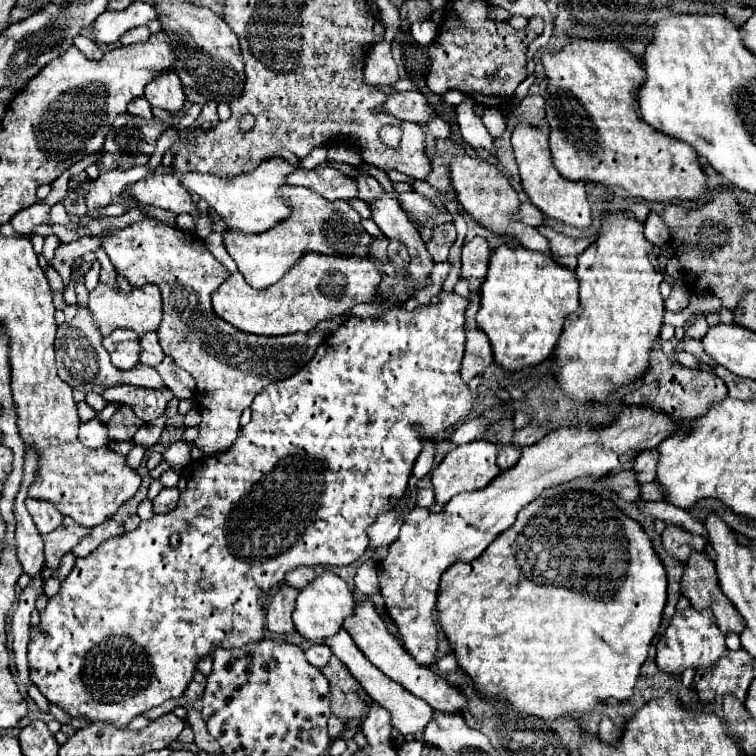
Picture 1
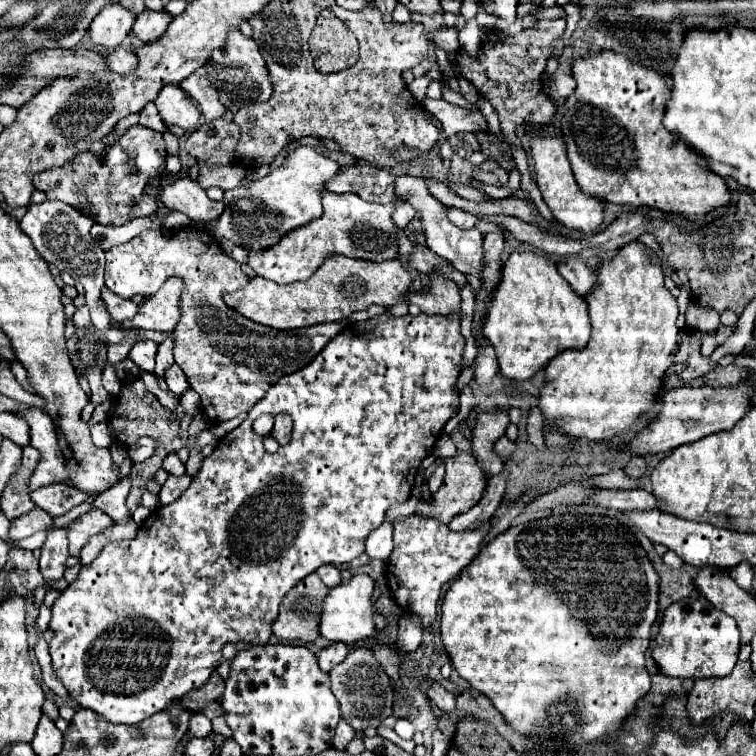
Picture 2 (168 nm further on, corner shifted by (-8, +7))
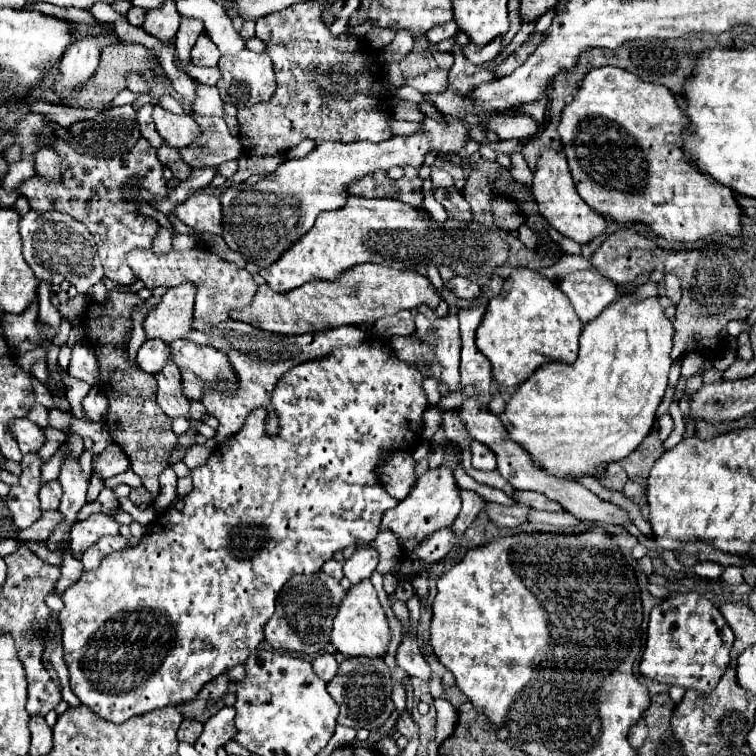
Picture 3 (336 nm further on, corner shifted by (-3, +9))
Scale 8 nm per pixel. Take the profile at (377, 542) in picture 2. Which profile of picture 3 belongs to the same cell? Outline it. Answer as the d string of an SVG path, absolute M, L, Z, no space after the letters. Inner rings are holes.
M359 547L351 559L345 561L343 573L351 583L359 583L363 579L369 579L375 571L379 561L379 551L375 547Z

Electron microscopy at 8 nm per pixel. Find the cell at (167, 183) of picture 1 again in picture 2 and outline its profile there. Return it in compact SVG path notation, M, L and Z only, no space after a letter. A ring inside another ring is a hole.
M188 177L176 179L174 183L162 187L160 189L160 201L166 207L184 213L192 221L206 221L208 223L212 219L218 219L224 211L222 201L208 199L204 189Z

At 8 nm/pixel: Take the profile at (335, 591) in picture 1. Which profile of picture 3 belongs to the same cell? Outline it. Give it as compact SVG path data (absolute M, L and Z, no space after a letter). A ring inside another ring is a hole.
M365 579L359 585L351 585L351 589L343 597L343 601L337 609L337 615L333 619L331 643L335 645L335 649L347 657L361 657L361 655L383 657L387 651L389 639L391 639L391 635L389 635L387 617L385 617L385 611L377 599L371 579Z

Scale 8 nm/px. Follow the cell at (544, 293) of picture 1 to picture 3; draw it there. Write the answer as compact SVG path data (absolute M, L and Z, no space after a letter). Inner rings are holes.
M515 267L503 289L487 305L487 313L477 327L477 347L491 361L493 379L503 387L521 385L535 369L549 361L573 363L583 323L573 313L573 305L559 285L529 267Z

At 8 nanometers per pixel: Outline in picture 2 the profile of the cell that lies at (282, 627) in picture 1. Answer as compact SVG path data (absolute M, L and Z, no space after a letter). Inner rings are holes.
M312 573L294 585L280 603L280 615L272 625L274 637L284 643L314 643L320 637L318 619L328 591L330 589L322 583L318 573Z

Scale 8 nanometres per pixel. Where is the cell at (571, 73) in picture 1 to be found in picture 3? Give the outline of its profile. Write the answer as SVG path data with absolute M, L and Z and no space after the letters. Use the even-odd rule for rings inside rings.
M611 65L589 69L575 99L565 105L559 123L563 153L573 173L577 193L603 217L621 223L643 221L671 243L693 243L717 233L739 235L741 207L737 205L733 191L707 173L699 173L699 169L687 161L685 151L671 141L677 139L687 125L687 117L667 87L643 81L633 73Z

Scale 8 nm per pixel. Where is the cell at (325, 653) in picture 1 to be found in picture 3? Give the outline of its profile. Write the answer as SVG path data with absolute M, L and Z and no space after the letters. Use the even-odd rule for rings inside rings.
M323 651L323 653L315 655L311 663L313 663L315 673L317 673L323 681L331 681L331 677L335 677L335 673L337 673L337 659L335 659L333 653Z

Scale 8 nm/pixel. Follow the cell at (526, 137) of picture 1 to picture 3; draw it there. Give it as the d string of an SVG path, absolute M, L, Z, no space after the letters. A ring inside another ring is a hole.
M543 149L537 161L535 179L533 179L533 197L539 205L539 213L565 237L577 241L577 243L589 243L593 237L605 233L605 217L597 211L589 209L589 205L579 197L575 183L571 179L571 171L567 167L567 159L561 151L555 149Z

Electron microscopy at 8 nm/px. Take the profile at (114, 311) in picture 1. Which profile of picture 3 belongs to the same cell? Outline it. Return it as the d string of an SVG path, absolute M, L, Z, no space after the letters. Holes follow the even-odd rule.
M191 283L169 287L161 303L155 305L143 321L147 337L163 339L167 343L183 339L187 331L191 331L195 291L197 289Z

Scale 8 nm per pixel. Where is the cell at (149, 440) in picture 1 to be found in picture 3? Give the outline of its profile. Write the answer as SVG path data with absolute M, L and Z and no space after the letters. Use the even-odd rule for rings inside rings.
M111 443L101 455L93 457L93 469L99 473L101 479L109 479L113 475L119 475L129 469L129 459L123 453L123 449L115 443Z

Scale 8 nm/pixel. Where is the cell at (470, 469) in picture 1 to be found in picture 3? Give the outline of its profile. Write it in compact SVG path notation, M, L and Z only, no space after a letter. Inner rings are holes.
M441 465L433 471L427 471L421 477L417 477L411 493L403 501L399 501L399 505L395 509L385 511L381 529L389 529L389 531L397 533L401 539L411 539L411 537L425 539L433 531L453 525L459 511L461 511L461 487L457 485L457 481L453 477L451 467Z

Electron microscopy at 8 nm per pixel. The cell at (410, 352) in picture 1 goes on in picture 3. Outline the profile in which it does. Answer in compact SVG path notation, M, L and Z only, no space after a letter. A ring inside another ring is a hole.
M367 337L361 345L337 347L327 357L311 359L285 373L277 381L271 397L271 407L281 419L279 435L269 437L263 429L267 409L265 407L253 409L245 419L241 431L219 443L213 455L207 459L207 463L191 471L193 489L187 495L179 497L183 501L183 509L169 507L165 513L159 515L159 519L147 525L147 533L135 547L127 547L123 551L111 553L109 557L105 557L105 561L101 561L101 565L95 571L83 571L79 581L63 591L61 599L65 607L59 613L59 623L63 627L65 663L71 675L71 689L81 699L81 703L87 705L95 715L99 715L105 721L123 723L135 715L143 715L161 709L165 705L179 705L181 701L189 701L189 697L195 697L201 691L201 685L205 685L205 681L211 681L213 677L243 663L249 657L249 653L259 647L259 643L263 641L263 627L271 619L275 611L275 599L281 587L289 581L289 577L297 573L317 573L325 561L333 559L337 551L343 551L347 547L357 547L359 541L371 543L379 533L383 513L399 503L381 485L377 477L377 469L395 451L413 453L415 445L423 441L421 437L425 427L423 415L429 409L427 395L423 391L425 377L427 375L421 373L421 367L417 363L405 363L399 357L395 357L395 351L391 349L387 337Z

